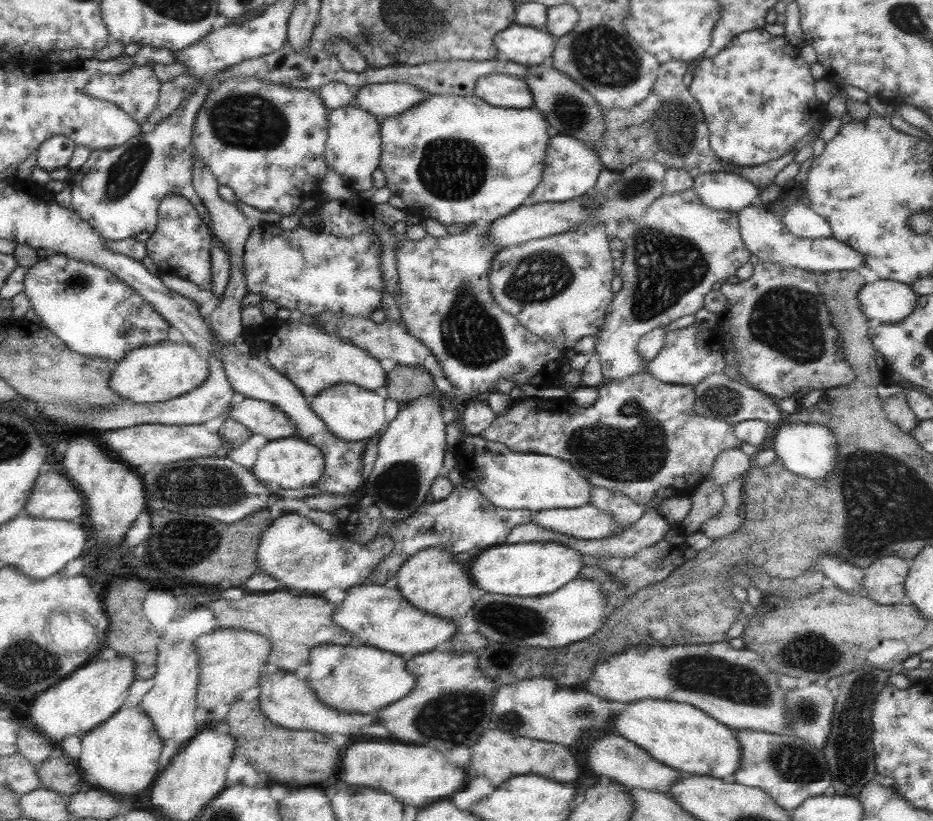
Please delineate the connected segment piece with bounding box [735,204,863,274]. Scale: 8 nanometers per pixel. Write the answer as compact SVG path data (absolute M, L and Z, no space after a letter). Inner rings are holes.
M753 204L743 208L741 212L735 214L737 224L739 224L739 234L741 240L751 256L755 256L759 262L769 262L785 268L799 268L805 272L851 272L857 268L863 268L861 254L853 252L847 244L835 240L835 238L817 238L817 240L801 240L793 234L787 232L785 224L777 214L773 214L767 206L763 204Z

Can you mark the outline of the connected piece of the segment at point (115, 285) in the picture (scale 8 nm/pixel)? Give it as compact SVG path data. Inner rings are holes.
M59 252L43 254L43 258L27 268L23 278L23 294L27 296L41 326L57 336L69 350L119 362L125 352L159 344L167 340L169 326L145 300L129 286L119 282L101 266L73 262Z

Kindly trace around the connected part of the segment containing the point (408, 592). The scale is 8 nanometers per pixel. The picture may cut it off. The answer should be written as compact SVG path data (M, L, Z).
M439 546L423 548L421 552L415 552L411 558L407 558L405 564L397 570L397 590L411 606L427 614L433 614L437 618L459 620L475 604L475 600L469 598L469 588L473 586L473 580L465 568L465 562L457 562L451 552L445 552Z

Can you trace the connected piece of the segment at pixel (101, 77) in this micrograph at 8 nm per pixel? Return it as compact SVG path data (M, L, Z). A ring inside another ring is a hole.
M143 66L143 68L133 68L125 74L99 74L99 72L93 72L91 80L89 80L89 84L85 86L83 92L89 94L91 98L107 100L107 102L119 106L123 112L127 112L129 116L133 116L133 120L137 120L141 124L153 112L153 108L157 108L159 88L161 88L161 82L157 80L153 68Z

